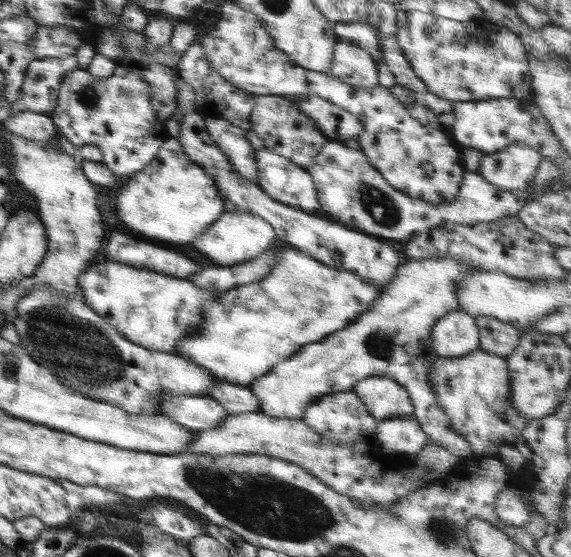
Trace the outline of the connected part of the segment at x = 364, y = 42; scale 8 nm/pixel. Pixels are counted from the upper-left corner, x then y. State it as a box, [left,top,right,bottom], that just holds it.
[334,22,383,63]

